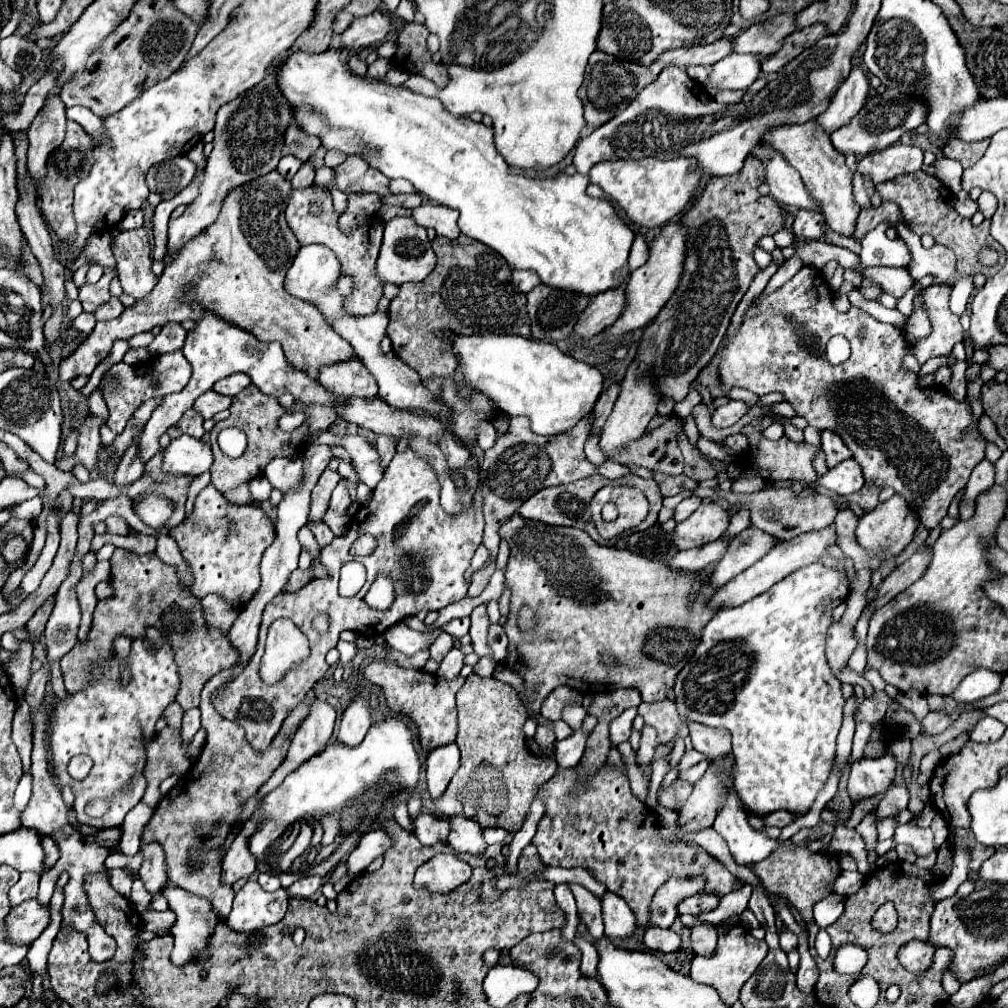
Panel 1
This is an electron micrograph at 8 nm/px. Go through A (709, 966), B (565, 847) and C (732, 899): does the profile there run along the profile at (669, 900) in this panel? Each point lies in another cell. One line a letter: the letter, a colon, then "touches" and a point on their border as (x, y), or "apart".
A: apart
B: touches (663, 883)
C: apart

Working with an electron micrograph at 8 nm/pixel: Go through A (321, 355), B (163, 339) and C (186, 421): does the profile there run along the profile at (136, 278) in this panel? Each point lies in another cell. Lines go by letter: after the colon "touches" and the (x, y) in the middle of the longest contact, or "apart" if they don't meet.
A: touches (150, 291)
B: apart
C: apart

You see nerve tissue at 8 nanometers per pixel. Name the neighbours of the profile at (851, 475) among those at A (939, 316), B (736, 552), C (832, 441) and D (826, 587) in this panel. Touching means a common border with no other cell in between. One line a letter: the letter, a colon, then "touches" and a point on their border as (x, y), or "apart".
A: touches (860, 468)
B: apart
C: touches (840, 461)
D: apart

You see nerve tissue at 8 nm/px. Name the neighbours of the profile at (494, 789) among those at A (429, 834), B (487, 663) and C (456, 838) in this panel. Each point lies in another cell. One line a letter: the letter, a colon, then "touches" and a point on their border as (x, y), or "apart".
A: touches (441, 815)
B: touches (481, 676)
C: touches (466, 817)

